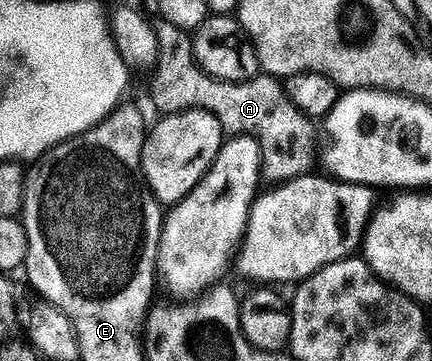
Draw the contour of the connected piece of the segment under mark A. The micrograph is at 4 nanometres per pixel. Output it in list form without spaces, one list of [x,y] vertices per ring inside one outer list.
[[[165,26],[158,33],[156,74],[159,101],[173,101],[172,109],[177,112],[206,110],[214,114],[226,135],[245,135],[255,141],[265,138],[265,146],[273,146],[273,142],[281,142],[281,138],[289,134],[289,130],[281,130],[281,126],[301,126],[293,101],[278,79],[258,76],[252,82],[221,82],[212,78],[193,61],[190,35],[173,26]]]

